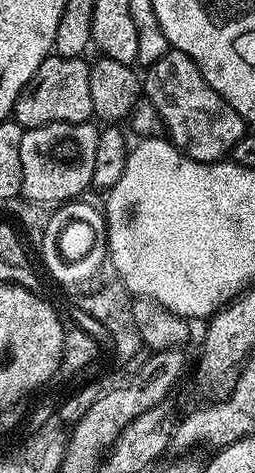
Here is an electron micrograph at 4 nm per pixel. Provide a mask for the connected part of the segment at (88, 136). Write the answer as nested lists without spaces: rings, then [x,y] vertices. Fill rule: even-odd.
[[[58,122],[25,130],[22,134],[22,186],[20,187],[22,196],[47,206],[59,206],[83,197],[83,192],[92,188],[94,153],[98,151],[99,137],[100,128],[92,122],[83,124]]]

